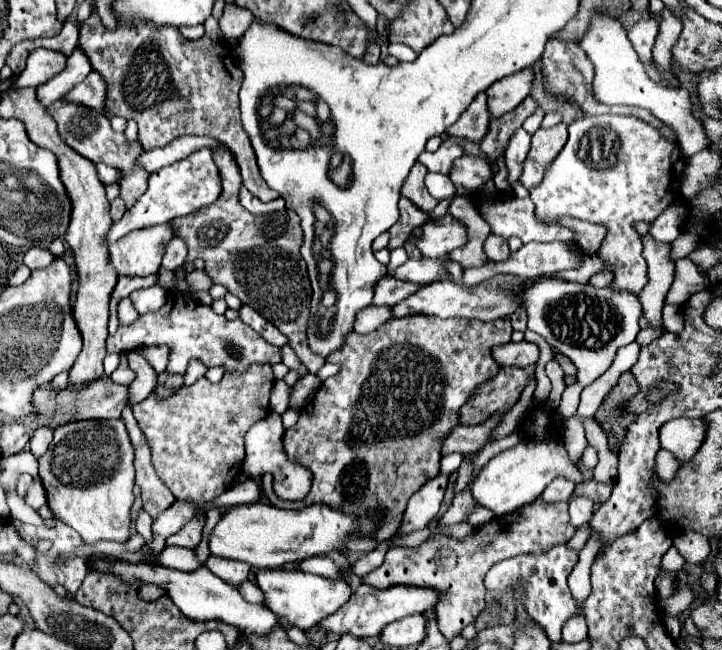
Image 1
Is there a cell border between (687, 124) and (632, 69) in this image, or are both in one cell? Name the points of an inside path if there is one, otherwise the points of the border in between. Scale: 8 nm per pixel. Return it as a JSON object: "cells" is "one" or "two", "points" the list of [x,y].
{"cells":"one","points":[[657,100]]}

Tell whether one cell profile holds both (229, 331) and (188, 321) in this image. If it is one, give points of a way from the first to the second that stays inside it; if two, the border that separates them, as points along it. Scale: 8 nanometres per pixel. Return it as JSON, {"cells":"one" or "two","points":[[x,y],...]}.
{"cells":"one","points":[[216,326],[213,318]]}

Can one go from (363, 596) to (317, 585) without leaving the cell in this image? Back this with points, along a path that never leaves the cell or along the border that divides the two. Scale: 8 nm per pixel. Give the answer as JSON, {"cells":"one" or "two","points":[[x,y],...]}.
{"cells":"two","points":[[318,626],[327,616],[334,614],[341,606],[344,606],[349,601],[352,592]]}

